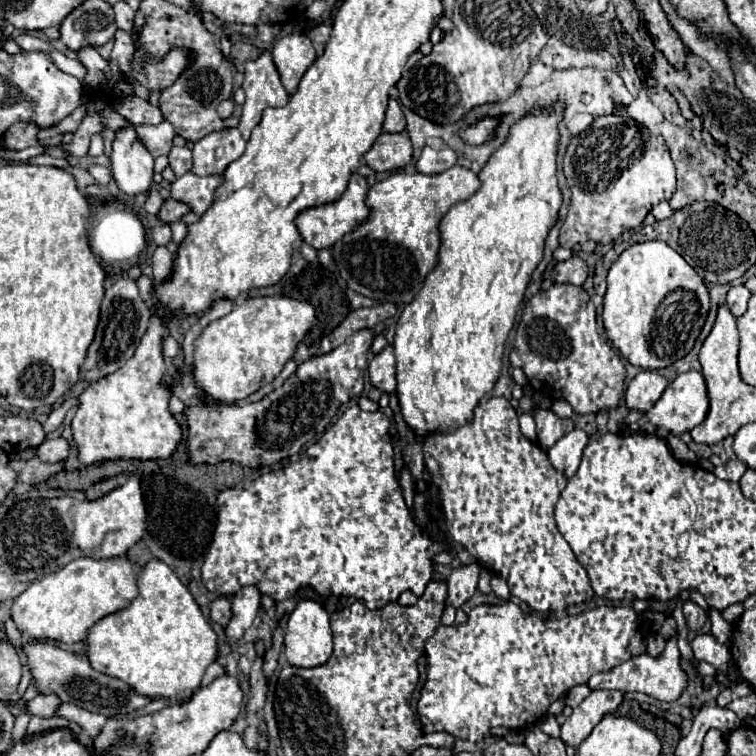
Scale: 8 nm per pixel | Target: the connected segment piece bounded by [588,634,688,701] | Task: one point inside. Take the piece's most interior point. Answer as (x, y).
(660, 677)

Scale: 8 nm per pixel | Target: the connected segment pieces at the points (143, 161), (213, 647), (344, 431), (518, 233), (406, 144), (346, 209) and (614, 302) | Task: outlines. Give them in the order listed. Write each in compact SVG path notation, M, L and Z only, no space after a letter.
M126 125L116 131L110 161L112 175L120 191L126 195L138 195L150 189L154 175L154 157L138 139L134 125Z
M150 561L142 575L138 577L140 595L122 611L100 619L88 631L88 659L96 671L102 671L110 677L122 679L128 683L138 695L146 695L150 699L162 697L170 705L186 703L200 687L204 671L210 663L218 657L218 635L202 615L198 603L194 601L192 593L182 585L176 573L162 561Z
M358 403L350 405L342 417L318 439L318 443L314 443L312 447L308 447L302 455L300 461L284 465L280 469L274 469L262 477L258 477L250 489L226 489L218 495L218 525L214 529L214 539L210 543L210 549L204 557L204 565L202 565L202 583L206 585L206 589L218 597L232 597L236 595L242 587L246 585L256 585L260 587L260 593L270 595L274 601L284 601L288 597L292 597L300 587L312 587L316 593L320 595L338 595L338 597L354 597L354 599L362 599L366 603L366 607L370 607L372 611L382 609L386 603L394 603L398 601L398 597L408 589L412 593L416 593L418 597L422 595L422 591L426 589L426 585L432 579L432 571L434 571L434 555L448 551L448 545L442 541L434 541L430 539L418 525L412 509L406 505L404 497L402 497L402 489L394 471L394 447L390 441L390 417L382 411L362 411L358 407Z
M556 101L550 107L534 107L518 119L510 127L504 145L490 155L478 173L482 187L468 201L454 205L440 223L438 263L426 275L414 301L404 307L394 335L400 411L418 435L452 431L468 423L480 397L492 391L500 377L504 341L514 325L528 281L542 261L546 235L556 225L562 207L556 159L560 143L558 123L564 119L564 109L564 103Z
M382 133L372 149L364 155L364 163L376 173L404 169L412 159L412 143L408 133Z
M354 173L350 177L350 183L348 183L348 189L344 191L344 195L332 203L324 203L324 205L318 205L318 207L310 207L306 211L302 211L294 223L296 223L296 229L300 231L302 239L306 245L314 247L314 249L328 249L332 247L336 241L340 241L346 233L350 233L356 225L360 225L366 217L368 217L368 207L364 203L366 199L366 193L368 193L368 183L362 175Z
M646 241L632 245L610 267L606 281L608 289L604 295L604 311L602 311L604 329L612 345L632 365L638 365L642 369L662 369L682 359L692 349L706 321L710 309L710 297L702 277L696 275L696 271L682 259L680 253L676 253L664 241Z

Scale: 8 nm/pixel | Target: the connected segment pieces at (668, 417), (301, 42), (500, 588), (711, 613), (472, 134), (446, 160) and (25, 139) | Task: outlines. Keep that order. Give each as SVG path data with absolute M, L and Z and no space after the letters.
M688 371L688 373L680 373L666 387L666 391L656 401L656 405L646 413L646 417L650 419L652 425L662 427L674 435L680 435L680 433L694 429L696 425L700 425L706 419L706 413L708 413L708 395L706 395L704 377L698 371Z
M294 33L294 35L282 37L272 47L272 57L274 57L274 63L276 63L278 73L282 77L282 85L286 89L286 93L294 95L302 75L314 63L316 51L312 47L312 41L306 35Z
M492 575L492 579L490 579L490 587L492 587L492 591L494 591L496 595L500 595L502 599L508 599L510 589L508 589L506 581L504 581L500 575Z
M708 609L708 617L712 621L712 635L716 637L716 641L728 645L732 637L732 625L722 619L722 613L718 609Z
M484 119L480 123L476 123L474 127L468 127L466 131L462 131L462 139L472 143L472 145L480 145L484 141L488 141L494 135L498 121L496 119Z
M424 147L418 163L416 163L416 169L424 175L436 175L436 173L442 173L450 167L456 165L456 153L452 149L432 149L432 147Z
M20 121L20 123L14 123L14 125L6 131L2 143L4 143L4 147L8 147L8 149L26 149L26 147L30 147L30 145L38 145L38 139L36 139L38 131L40 131L38 125Z

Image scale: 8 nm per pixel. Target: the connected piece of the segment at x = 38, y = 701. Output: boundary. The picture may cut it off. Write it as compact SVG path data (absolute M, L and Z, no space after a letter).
M36 695L32 701L26 703L26 709L28 709L28 715L52 717L58 705L60 705L60 699L56 695Z

